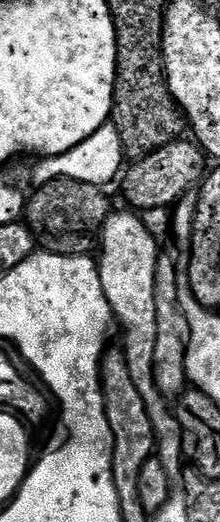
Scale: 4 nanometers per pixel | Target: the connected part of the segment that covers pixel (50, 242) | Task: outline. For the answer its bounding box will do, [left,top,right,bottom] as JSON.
[25,179,113,256]

